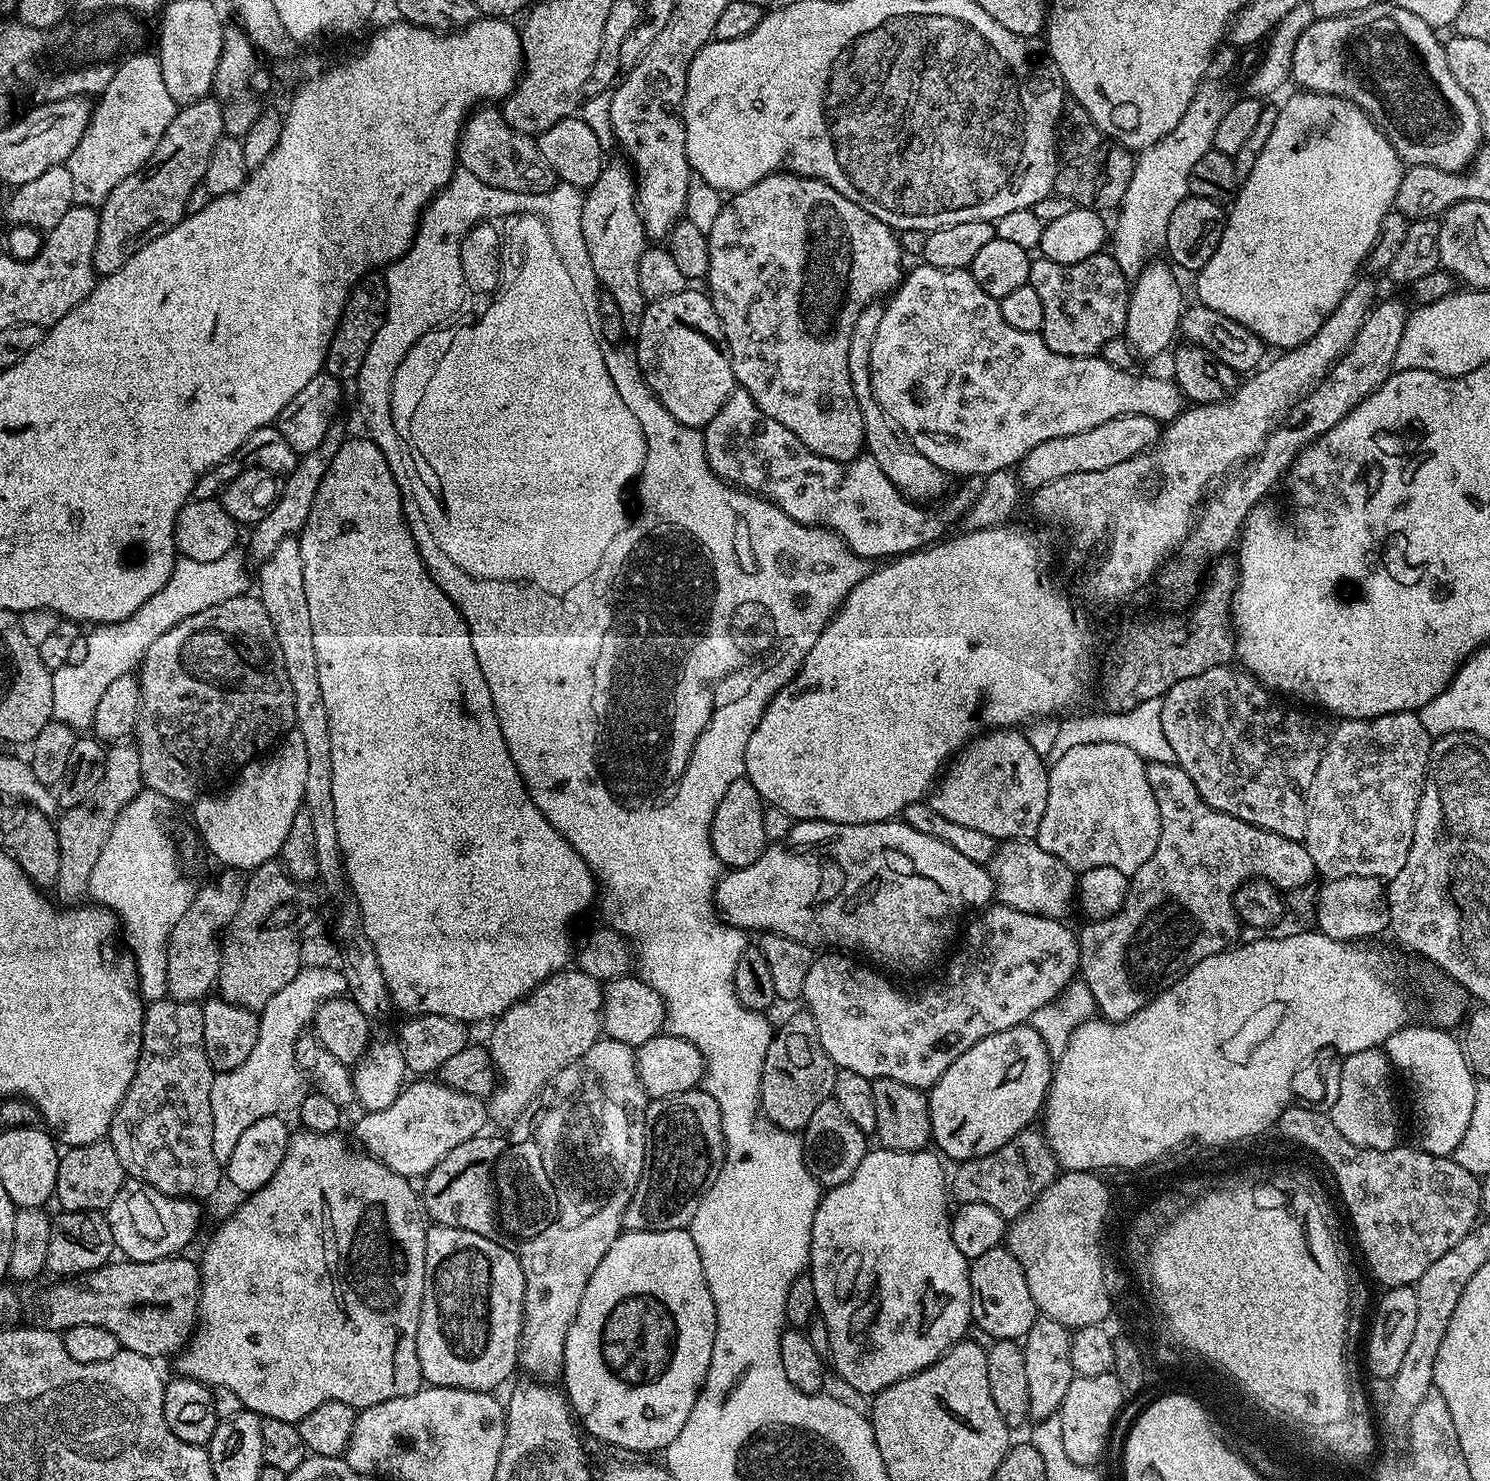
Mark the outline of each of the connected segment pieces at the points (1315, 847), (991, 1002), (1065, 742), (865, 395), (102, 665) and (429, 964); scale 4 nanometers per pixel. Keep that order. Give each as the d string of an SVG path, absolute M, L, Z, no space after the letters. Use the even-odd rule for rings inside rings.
M1395 712L1369 720L1340 720L1337 725L1331 729L1314 782L1310 782L1306 834L1302 842L1324 880L1361 876L1391 882L1398 870L1406 866L1406 854L1410 854L1433 737L1422 726L1416 712Z
M999 902L983 909L976 918L960 949L953 954L944 977L937 984L922 989L917 996L895 988L887 975L867 963L851 960L848 957L851 955L824 954L828 956L817 955L813 959L810 971L806 973L802 1004L814 1018L814 1026L818 1026L822 1050L830 1054L837 1069L854 1070L854 1074L862 1074L870 1081L894 1078L894 1082L906 1082L906 1086L931 1089L940 1075L955 1060L962 1058L970 1046L982 1042L982 1038L990 1034L1029 1023L1034 1010L1057 999L1077 975L1080 941L1077 933L1064 925L1063 919L1035 916Z
M1162 698L1142 702L1130 711L1101 713L1074 716L1062 721L1055 730L1048 748L1045 747L1045 763L1051 765L1058 762L1062 759L1062 755L1069 750L1074 750L1075 746L1090 745L1092 742L1111 742L1127 746L1147 763L1175 763L1174 749L1162 731Z
M883 303L868 304L866 310L862 310L862 314L858 314L858 322L854 324L851 334L848 336L850 386L854 386L854 398L858 398L858 410L862 410L864 446L867 455L872 456L874 462L878 462L878 466L882 466L882 474L886 474L886 478L890 478L890 482L894 482L896 489L903 492L909 500L928 502L924 500L937 499L936 501L939 501L949 491L949 477L941 468L934 466L934 462L930 462L930 458L917 452L911 444L902 439L896 425L882 410L878 398L874 398L874 386L870 374L870 350L874 346L874 338L878 335L878 325L882 323L883 313Z
M236 550L227 552L214 562L177 559L166 586L162 586L162 590L158 590L154 598L134 610L130 618L117 624L95 625L89 631L92 633L87 633L86 636L86 659L78 666L66 663L52 672L53 717L75 730L91 729L98 702L102 693L109 688L110 682L139 669L145 650L158 642L158 638L166 634L168 628L190 618L190 614L198 614L202 610L210 610L210 606L218 606L218 602L226 602L226 598L245 595L249 591L248 572L244 569L245 557L240 557L238 553Z
M345 439L344 444L334 454L334 460L330 462L330 468L322 478L318 486L318 492L314 494L314 502L310 506L310 514L306 518L304 527L298 533L298 541L302 556L302 578L305 582L306 603L310 608L310 623L314 638L314 658L318 662L318 686L322 686L322 702L326 710L326 718L330 718L330 754L334 758L334 826L338 826L338 846L340 853L344 855L344 870L350 892L354 895L354 903L360 907L360 917L366 938L374 946L374 954L378 954L378 966L382 966L382 978L386 980L388 995L397 1009L408 1012L412 1016L450 1016L454 1020L469 1022L468 1020L484 1020L487 1016L499 1018L509 1006L530 995L534 989L544 980L550 979L557 972L567 969L568 955L572 952L572 940L568 937L568 927L572 919L579 912L584 912L592 904L592 895L597 895L598 885L595 876L588 868L588 863L580 857L578 850L546 822L542 810L534 806L524 780L518 774L514 762L510 758L510 750L506 746L506 738L502 738L500 723L494 710L494 698L490 694L490 686L486 686L486 678L482 678L482 666L478 666L478 654L474 654L474 646L470 642L470 630L462 618L462 614L454 606L452 599L438 587L434 578L424 565L424 557L420 555L420 549L416 546L416 539L412 537L409 521L406 519L406 500L400 497L400 487L392 477L393 465L386 462L382 450L371 440Z

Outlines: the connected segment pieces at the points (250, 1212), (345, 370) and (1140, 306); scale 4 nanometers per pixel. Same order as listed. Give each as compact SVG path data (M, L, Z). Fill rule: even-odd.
M296 1130L289 1135L288 1151L282 1158L281 1165L278 1166L277 1172L261 1189L251 1193L247 1197L248 1200L216 1233L212 1236L212 1241L204 1248L204 1257L199 1257L198 1267L200 1269L200 1310L198 1313L198 1323L195 1332L192 1333L191 1340L185 1343L182 1351L175 1357L176 1368L181 1377L197 1380L209 1386L225 1388L226 1390L234 1390L234 1394L238 1394L238 1398L242 1398L245 1409L256 1413L257 1416L269 1420L270 1418L278 1418L282 1422L290 1422L299 1425L302 1418L306 1418L306 1414L310 1414L310 1410L318 1410L318 1406L322 1406L326 1402L346 1402L354 1409L369 1408L370 1406L378 1406L378 1402L386 1402L390 1398L402 1398L406 1394L414 1394L422 1387L422 1377L420 1374L420 1363L418 1362L418 1346L416 1339L418 1338L418 1322L420 1321L420 1311L422 1310L422 1298L424 1297L424 1267L426 1266L426 1231L425 1221L422 1219L422 1204L418 1199L418 1192L412 1189L411 1179L408 1176L398 1174L394 1170L390 1170L380 1160L365 1154L363 1151L348 1152L348 1144L340 1137L340 1134L331 1132L330 1134L314 1134L313 1132L305 1132Z
M369 274L356 281L346 298L346 306L332 335L323 371L341 382L355 381L362 370L362 358L366 358L366 350L370 350L370 342L374 342L374 334L378 334L378 326L382 326L387 305L388 295L383 275Z
M1156 263L1144 265L1140 275L1135 277L1134 287L1128 297L1128 317L1123 335L1135 355L1136 352L1140 356L1160 356L1164 351L1167 353L1173 347L1172 339L1177 339L1180 318L1186 307L1186 299L1180 293L1180 284L1176 281L1177 273L1167 263Z

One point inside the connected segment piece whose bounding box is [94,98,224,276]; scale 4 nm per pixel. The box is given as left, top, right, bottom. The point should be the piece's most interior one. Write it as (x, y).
(142, 207)

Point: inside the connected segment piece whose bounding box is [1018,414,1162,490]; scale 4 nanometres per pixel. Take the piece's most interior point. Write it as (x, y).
(1127, 436)

